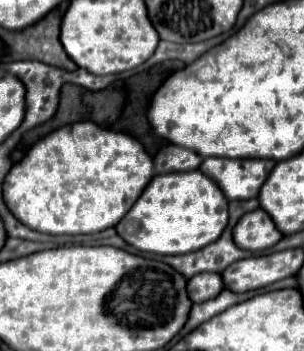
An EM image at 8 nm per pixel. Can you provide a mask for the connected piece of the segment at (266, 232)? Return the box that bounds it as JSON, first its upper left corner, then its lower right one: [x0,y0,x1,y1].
[233,209,283,251]

